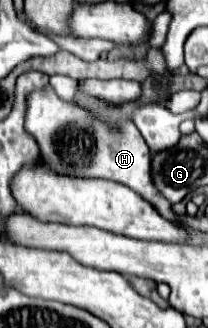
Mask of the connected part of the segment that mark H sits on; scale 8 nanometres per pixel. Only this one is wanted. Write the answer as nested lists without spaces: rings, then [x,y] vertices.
[[[49,85],[43,91],[31,93],[27,105],[29,105],[25,117],[27,131],[35,135],[43,163],[49,165],[55,173],[73,177],[101,177],[123,183],[131,187],[135,193],[139,193],[143,199],[147,199],[165,219],[169,221],[179,219],[171,211],[169,201],[153,185],[151,151],[147,149],[147,143],[143,141],[135,123],[127,121],[125,127],[113,131],[107,125],[93,119],[89,111],[81,109],[73,101],[71,103],[61,101]]]

